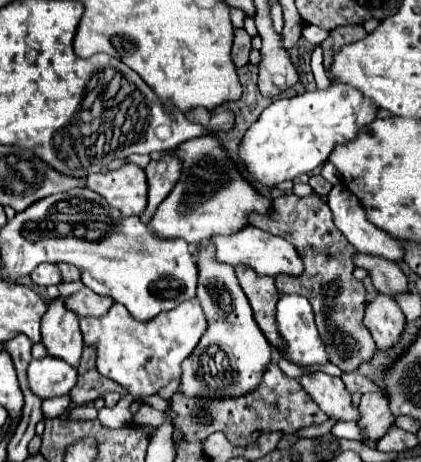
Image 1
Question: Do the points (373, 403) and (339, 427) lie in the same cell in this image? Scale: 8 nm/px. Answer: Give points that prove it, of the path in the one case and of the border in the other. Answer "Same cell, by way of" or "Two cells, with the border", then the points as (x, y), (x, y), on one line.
Two cells, with the border (356, 422), (356, 424), (358, 424), (358, 428), (362, 430), (362, 434), (364, 434), (366, 442)

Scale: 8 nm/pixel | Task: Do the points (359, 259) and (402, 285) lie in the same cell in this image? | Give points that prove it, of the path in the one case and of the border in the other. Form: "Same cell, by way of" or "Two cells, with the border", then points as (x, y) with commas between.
Same cell, by way of (390, 273)

